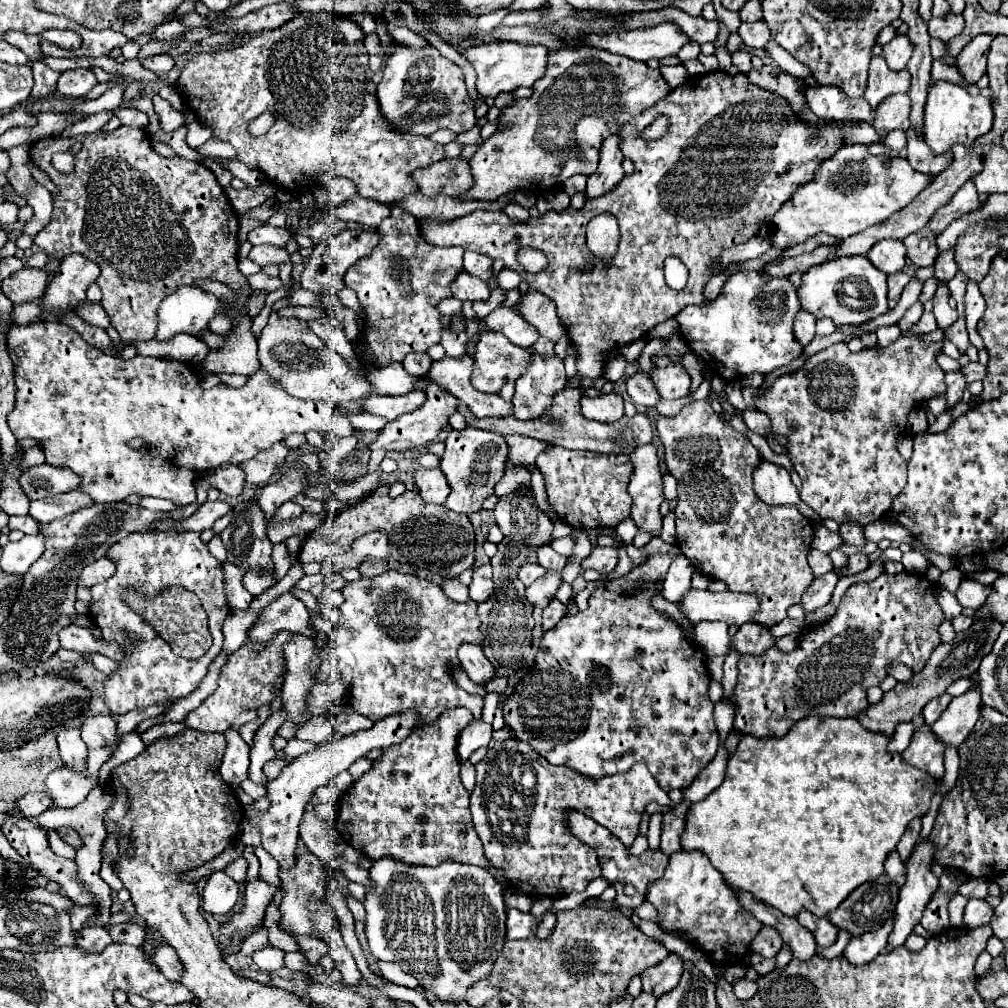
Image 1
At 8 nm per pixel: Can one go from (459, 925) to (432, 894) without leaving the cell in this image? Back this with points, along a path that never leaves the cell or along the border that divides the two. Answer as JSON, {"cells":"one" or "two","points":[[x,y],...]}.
{"cells":"one","points":[[460,906],[452,887]]}

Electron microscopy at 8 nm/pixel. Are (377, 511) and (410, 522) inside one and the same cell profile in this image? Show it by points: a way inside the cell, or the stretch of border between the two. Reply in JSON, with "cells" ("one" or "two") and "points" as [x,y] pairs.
{"cells":"one","points":[[390,530]]}

